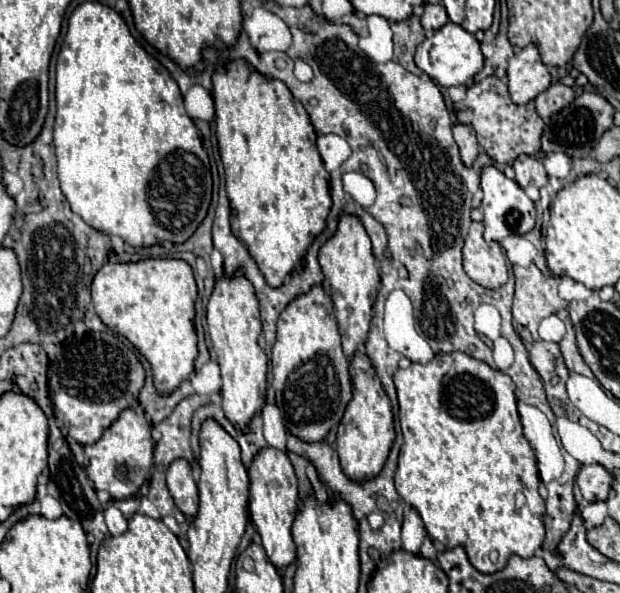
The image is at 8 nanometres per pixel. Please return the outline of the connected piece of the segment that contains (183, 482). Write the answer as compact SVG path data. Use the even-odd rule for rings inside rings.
M184 458L174 460L166 472L166 478L176 506L182 510L182 514L194 516L198 512L198 486L192 476L192 464Z

